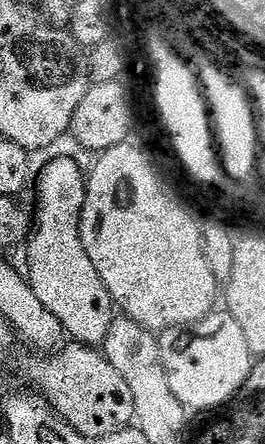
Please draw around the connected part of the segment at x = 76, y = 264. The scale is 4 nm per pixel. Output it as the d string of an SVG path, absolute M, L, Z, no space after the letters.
M56 158L53 162L48 162L44 166L44 171L40 174L40 179L35 179L34 190L36 186L36 214L34 210L34 221L30 226L30 233L26 239L26 247L28 246L28 270L26 269L26 280L34 288L34 296L38 296L38 300L42 300L45 308L62 324L65 335L69 339L83 342L85 346L93 348L103 347L106 336L110 330L110 324L114 317L114 303L110 292L106 288L106 284L102 284L102 276L98 276L98 268L94 268L94 264L90 264L90 256L86 256L86 248L82 244L82 236L80 235L80 213L84 207L84 188L86 185L86 174L80 166L72 158Z

